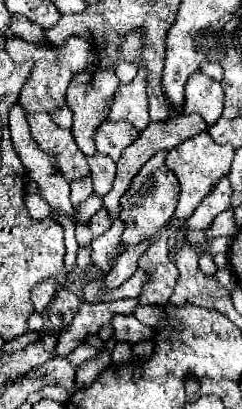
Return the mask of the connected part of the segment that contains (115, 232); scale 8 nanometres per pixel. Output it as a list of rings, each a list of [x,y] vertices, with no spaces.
[[[115,218],[113,224],[111,224],[111,228],[109,228],[105,234],[101,234],[99,238],[95,238],[95,240],[91,242],[91,246],[93,246],[91,258],[93,258],[95,266],[97,266],[99,270],[103,270],[103,274],[109,272],[111,262],[113,262],[113,258],[115,258],[117,252],[119,252],[121,232],[123,232],[123,230],[125,230],[125,224],[123,224],[119,218]]]

